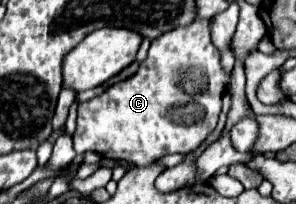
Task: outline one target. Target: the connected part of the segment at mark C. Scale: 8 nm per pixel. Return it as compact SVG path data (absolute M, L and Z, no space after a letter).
M204 18L194 20L188 28L176 28L156 40L152 40L148 58L140 64L138 72L114 86L110 86L104 94L84 102L78 106L78 120L76 120L76 132L74 132L74 150L76 154L84 154L86 150L96 150L100 156L110 160L128 160L138 166L150 166L164 154L186 154L194 148L198 148L206 136L216 128L220 108L222 108L222 96L224 82L228 76L224 76L224 70L220 66L220 52L210 40L210 22Z

